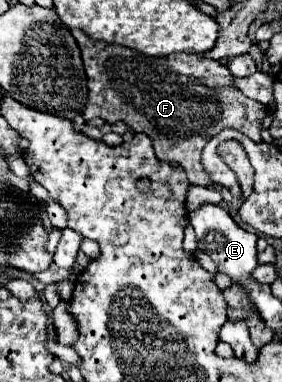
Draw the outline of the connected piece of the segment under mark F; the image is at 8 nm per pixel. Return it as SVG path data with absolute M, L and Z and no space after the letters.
M72 28L70 32L82 50L84 70L88 76L90 102L84 110L86 120L94 120L100 116L106 118L106 108L108 108L108 118L106 118L108 122L124 120L132 130L148 134L154 142L156 156L166 156L168 162L188 162L188 156L200 156L208 138L224 128L240 128L240 132L252 136L254 142L262 140L260 128L262 128L262 118L266 116L266 106L256 100L250 100L234 86L234 76L226 64L220 64L218 60L206 58L202 54L184 54L184 52L154 58L142 52L134 52L132 48L88 40L88 36L84 36L84 32L80 32L78 28Z

